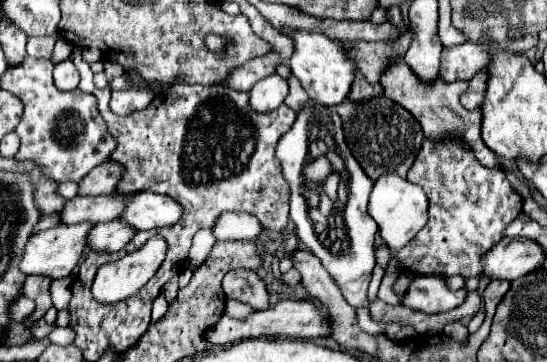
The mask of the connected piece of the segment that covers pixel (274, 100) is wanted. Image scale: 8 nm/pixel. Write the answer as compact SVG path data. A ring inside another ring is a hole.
M271 74L263 80L259 80L251 92L249 92L249 104L255 112L259 114L265 114L265 112L273 112L277 110L285 96L287 96L287 80L277 76L277 74Z

